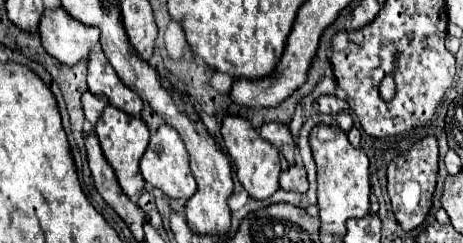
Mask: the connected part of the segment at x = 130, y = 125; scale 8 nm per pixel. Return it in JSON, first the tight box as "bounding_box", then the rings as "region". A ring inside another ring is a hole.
{"bounding_box":[95,106,149,200],"region":[[[107,106],[103,116],[99,118],[99,122],[95,124],[95,134],[97,134],[99,142],[101,142],[101,148],[103,148],[103,154],[105,154],[107,162],[113,166],[113,170],[117,174],[119,186],[123,188],[123,192],[131,200],[135,200],[139,196],[139,192],[143,190],[143,186],[145,186],[145,180],[143,180],[143,176],[139,172],[139,160],[145,154],[147,144],[149,144],[147,124],[139,116],[129,116],[119,108]]]}

